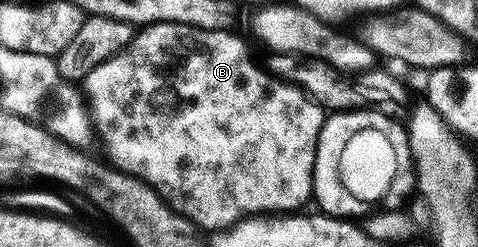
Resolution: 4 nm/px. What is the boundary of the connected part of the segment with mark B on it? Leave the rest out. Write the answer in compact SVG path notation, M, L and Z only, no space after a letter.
M148 24L140 27L136 31L135 37L132 38L127 45L125 45L121 51L113 58L109 58L105 62L101 62L101 66L97 66L97 70L93 70L88 74L85 81L85 96L89 101L89 115L93 121L94 131L97 133L97 140L103 143L103 148L107 151L106 159L110 161L114 167L119 168L123 172L128 172L131 176L136 176L138 180L144 180L152 190L163 201L170 206L178 216L184 216L187 220L191 221L195 225L196 229L203 230L203 228L211 228L210 230L222 230L224 228L230 228L232 224L238 224L240 220L250 217L252 214L258 213L258 208L273 208L269 210L276 210L281 214L291 214L302 206L306 200L310 201L313 196L313 185L315 183L315 155L317 154L317 142L319 141L319 135L323 129L323 121L325 119L325 109L323 105L319 104L315 100L312 100L302 88L296 86L296 84L289 84L286 80L279 80L276 76L272 76L267 71L266 67L255 65L255 60L251 57L251 52L247 49L247 44L241 37L235 36L231 32L218 32L217 30L205 30L204 28L194 28L188 24Z

